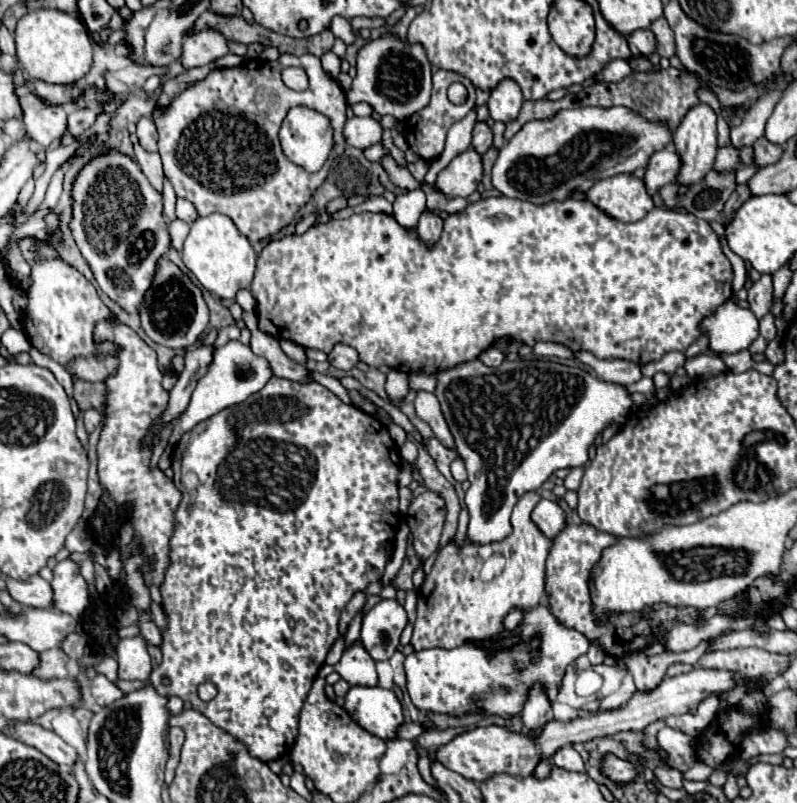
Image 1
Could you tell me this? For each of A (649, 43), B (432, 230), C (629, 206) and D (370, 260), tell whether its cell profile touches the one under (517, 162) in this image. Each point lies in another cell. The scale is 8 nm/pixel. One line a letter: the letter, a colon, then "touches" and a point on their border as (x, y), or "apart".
A: apart
B: apart
C: touches (605, 178)
D: touches (536, 203)

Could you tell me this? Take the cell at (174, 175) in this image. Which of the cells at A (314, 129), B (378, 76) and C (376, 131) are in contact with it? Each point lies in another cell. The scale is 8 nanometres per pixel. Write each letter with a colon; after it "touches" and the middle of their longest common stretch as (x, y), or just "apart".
A: touches (332, 134)
B: touches (346, 97)
C: touches (342, 131)

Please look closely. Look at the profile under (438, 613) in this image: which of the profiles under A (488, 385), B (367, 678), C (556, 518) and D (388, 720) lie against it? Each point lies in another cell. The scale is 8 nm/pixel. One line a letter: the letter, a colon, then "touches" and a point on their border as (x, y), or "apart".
A: touches (510, 523)
B: apart
C: touches (535, 523)
D: apart

